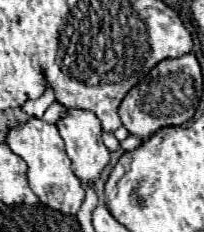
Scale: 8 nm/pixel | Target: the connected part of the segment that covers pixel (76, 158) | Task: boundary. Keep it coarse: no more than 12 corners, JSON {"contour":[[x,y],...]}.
{"contour":[[67,108],[57,122],[75,176],[95,182],[109,162],[101,122]]}

